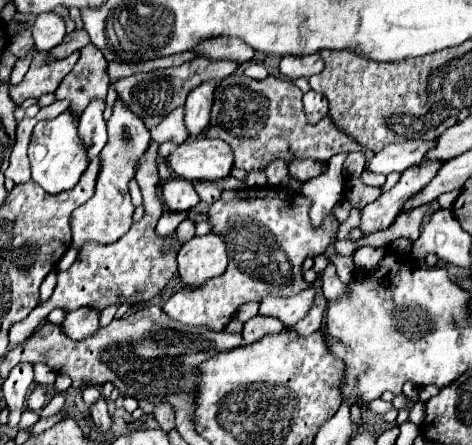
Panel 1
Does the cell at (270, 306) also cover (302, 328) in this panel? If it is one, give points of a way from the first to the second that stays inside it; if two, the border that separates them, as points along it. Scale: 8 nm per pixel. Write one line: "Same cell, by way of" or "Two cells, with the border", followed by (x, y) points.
Two cells, with the border (290, 329), (292, 326), (295, 326), (302, 318), (305, 318), (308, 315), (308, 310), (310, 310), (312, 304), (315, 302), (317, 291), (321, 288)

